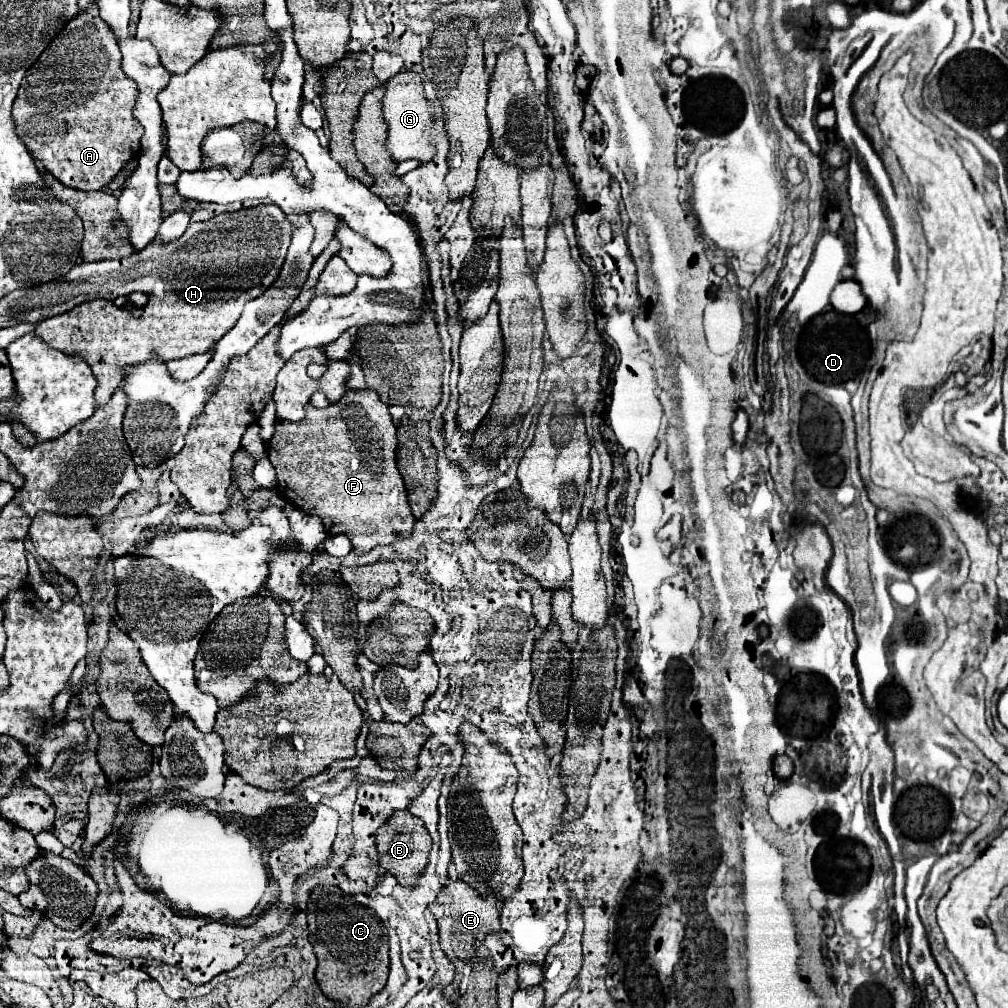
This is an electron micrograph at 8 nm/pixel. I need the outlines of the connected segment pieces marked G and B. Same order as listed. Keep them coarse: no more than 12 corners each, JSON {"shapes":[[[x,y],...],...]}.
{"shapes":[[[400,71],[382,99],[396,161],[428,163],[434,111],[418,73]],[[396,811],[376,833],[378,863],[416,887],[432,839],[424,823]]]}

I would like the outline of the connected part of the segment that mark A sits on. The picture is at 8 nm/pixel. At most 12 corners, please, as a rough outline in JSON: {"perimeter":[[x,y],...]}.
{"perimeter":[[94,3],[12,107],[30,155],[104,189],[140,153],[138,85]]}

